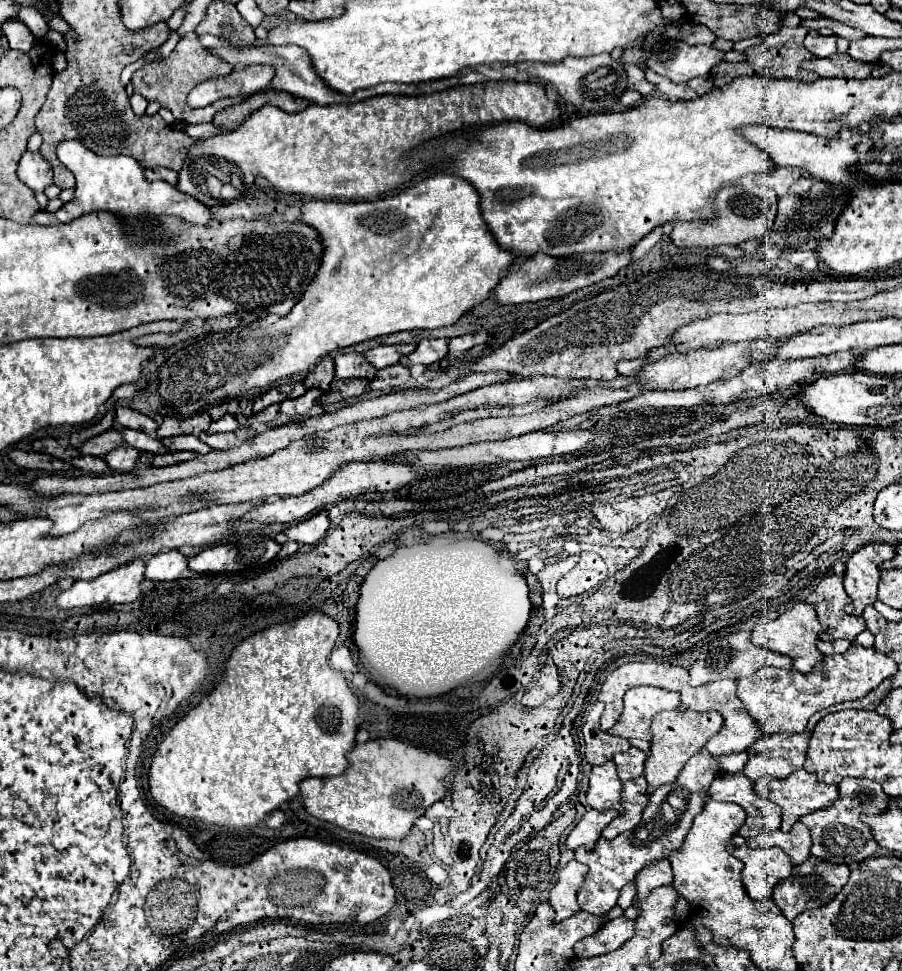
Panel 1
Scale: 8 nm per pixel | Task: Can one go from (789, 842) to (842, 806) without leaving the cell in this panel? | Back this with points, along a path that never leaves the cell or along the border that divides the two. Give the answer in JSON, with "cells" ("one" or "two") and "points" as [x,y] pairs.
{"cells":"two","points":[[799,820],[801,821],[801,823],[804,823],[809,828],[810,831],[810,836],[812,839],[812,847],[810,850],[810,854]]}

